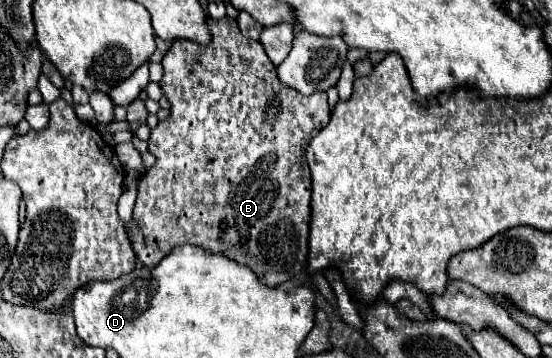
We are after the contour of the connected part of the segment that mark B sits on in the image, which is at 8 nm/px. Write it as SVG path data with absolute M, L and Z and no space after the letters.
M224 17L218 21L208 19L208 27L212 31L212 43L210 45L196 45L196 43L190 43L186 39L178 39L172 43L172 47L168 49L168 53L162 59L164 79L160 85L164 89L164 95L172 103L172 107L170 107L170 117L166 121L160 121L152 129L152 135L148 139L150 153L156 155L156 163L148 171L148 175L144 175L138 183L138 199L136 199L136 207L134 207L134 219L132 219L132 223L126 225L128 237L130 237L130 243L132 243L136 257L146 267L158 265L160 259L166 257L174 247L184 245L184 243L192 243L192 245L200 245L200 247L214 251L214 253L224 253L226 257L230 257L242 265L252 267L254 273L258 273L258 277L266 285L276 287L276 285L282 285L284 281L292 279L294 275L304 273L308 267L312 183L310 183L310 171L308 171L308 163L304 157L304 149L306 149L308 141L322 127L326 127L326 123L330 121L328 97L326 97L326 93L314 93L314 95L306 97L306 95L298 95L298 91L294 91L290 87L282 87L282 83L278 83L276 67L274 67L274 63L270 63L262 43L254 41L254 39L246 39L238 29L236 19L230 19L230 17Z

